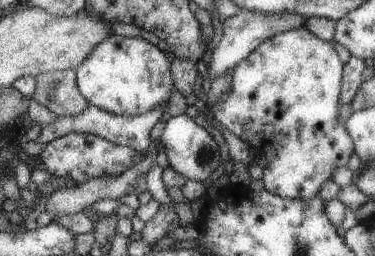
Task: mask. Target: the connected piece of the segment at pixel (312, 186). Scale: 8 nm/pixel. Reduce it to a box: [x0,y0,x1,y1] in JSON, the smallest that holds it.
[209,24,354,199]

